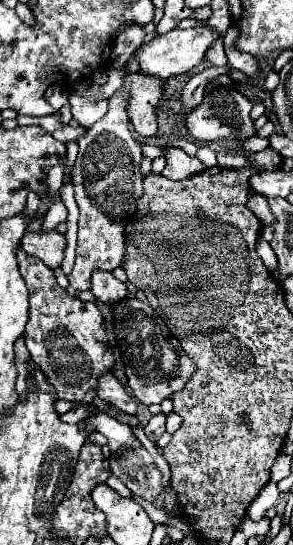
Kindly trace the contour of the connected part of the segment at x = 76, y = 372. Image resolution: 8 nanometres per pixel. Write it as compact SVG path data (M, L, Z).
M16 250L18 258L18 270L20 276L26 282L28 294L30 294L30 320L26 324L26 348L30 350L32 362L44 370L44 376L52 386L56 386L56 398L58 400L68 400L68 402L80 402L80 404L92 404L96 398L96 382L100 374L108 374L114 370L114 354L108 344L108 334L104 328L104 316L98 310L96 304L92 302L82 302L72 298L64 288L58 286L54 272L40 260L24 254L24 250Z

